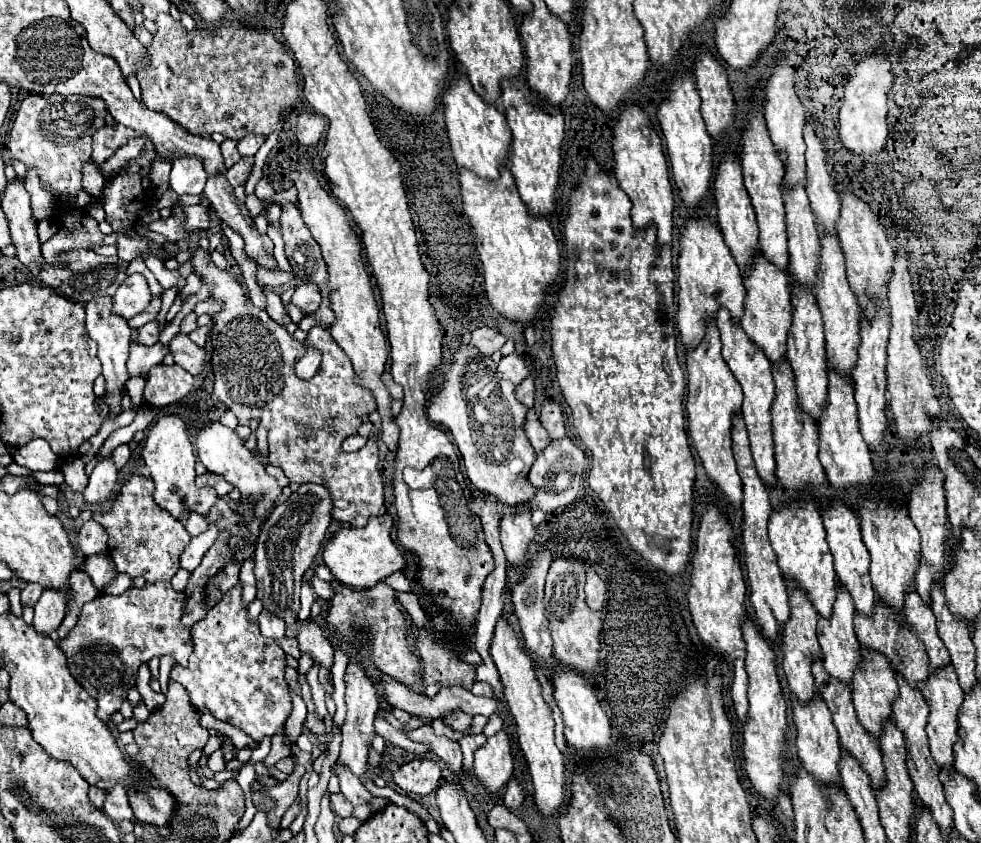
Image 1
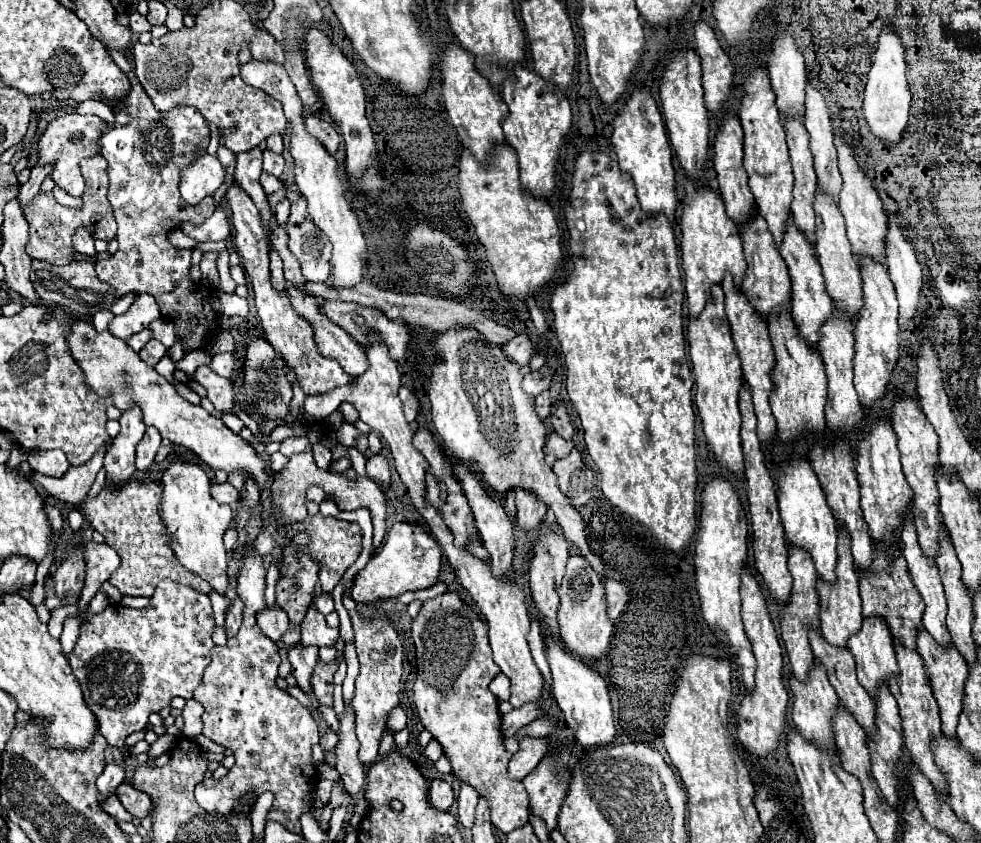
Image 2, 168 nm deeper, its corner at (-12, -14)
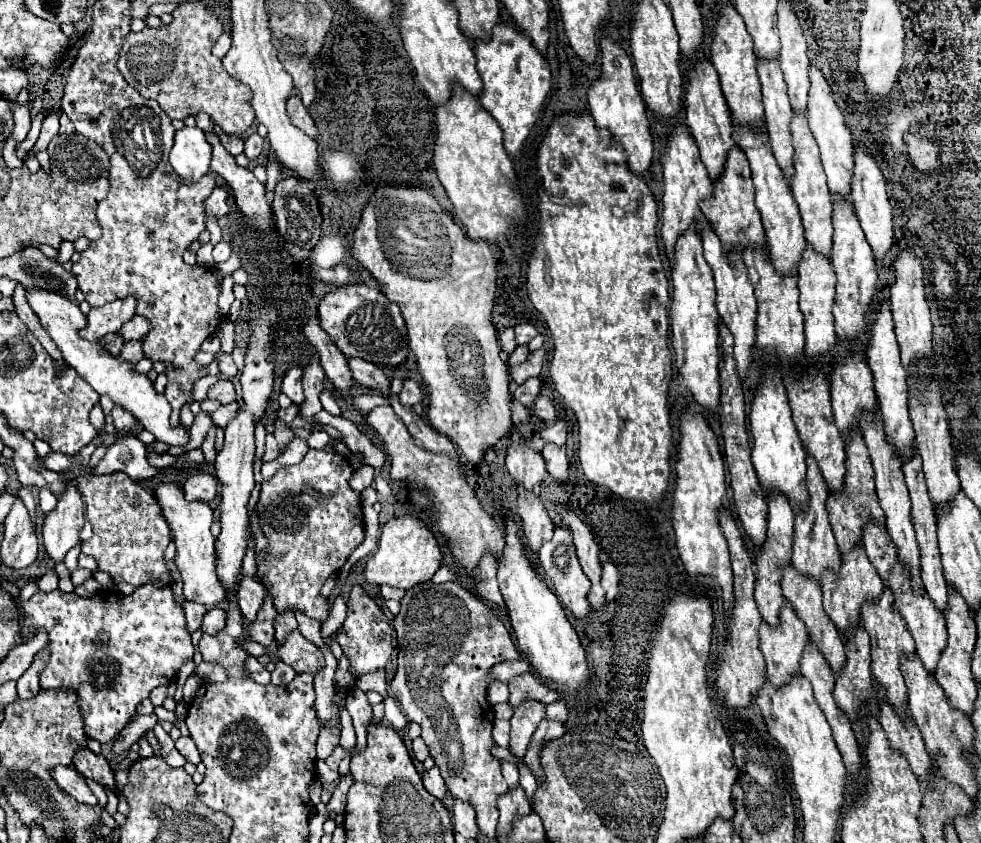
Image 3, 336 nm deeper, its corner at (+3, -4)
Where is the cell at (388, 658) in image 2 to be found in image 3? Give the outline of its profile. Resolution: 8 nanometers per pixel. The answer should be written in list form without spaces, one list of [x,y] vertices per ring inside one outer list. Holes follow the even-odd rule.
[[[362,586],[352,588],[346,606],[348,606],[348,618],[342,624],[342,628],[336,632],[336,642],[342,646],[344,654],[350,660],[350,672],[354,676],[360,676],[364,672],[376,672],[384,668],[392,652],[392,644],[390,644],[392,626],[388,624],[388,618],[384,616],[380,606],[364,592]]]

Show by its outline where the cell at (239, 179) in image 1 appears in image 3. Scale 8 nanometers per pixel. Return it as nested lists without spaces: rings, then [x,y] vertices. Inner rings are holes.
[[[250,134],[248,138],[246,138],[246,150],[244,150],[244,154],[250,158],[250,160],[256,160],[258,156],[260,156],[260,152],[262,152],[262,144],[264,144],[264,138],[260,136],[260,134]]]

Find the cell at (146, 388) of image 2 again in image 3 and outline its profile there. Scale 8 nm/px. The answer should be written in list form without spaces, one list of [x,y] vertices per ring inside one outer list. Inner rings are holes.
[[[26,288],[28,294],[28,304],[34,310],[34,314],[40,318],[40,324],[46,328],[46,332],[52,336],[56,346],[64,354],[64,362],[74,368],[100,396],[108,394],[116,406],[122,406],[130,410],[148,432],[152,432],[160,442],[166,442],[170,446],[184,446],[188,442],[188,428],[172,428],[170,418],[168,418],[168,400],[158,394],[144,374],[136,374],[132,364],[124,364],[116,356],[110,356],[108,352],[100,352],[98,342],[88,342],[78,336],[78,330],[84,328],[86,316],[80,312],[78,304],[68,300],[66,296],[46,292],[42,288]]]

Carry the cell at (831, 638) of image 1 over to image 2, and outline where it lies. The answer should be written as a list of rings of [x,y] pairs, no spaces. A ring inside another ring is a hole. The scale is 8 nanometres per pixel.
[[[839,534],[839,562],[837,562],[837,584],[827,586],[827,582],[819,582],[819,598],[821,598],[821,630],[823,638],[837,648],[847,648],[847,642],[853,634],[861,630],[861,598],[859,598],[859,578],[855,568],[851,566],[851,550],[847,550],[847,538]]]

